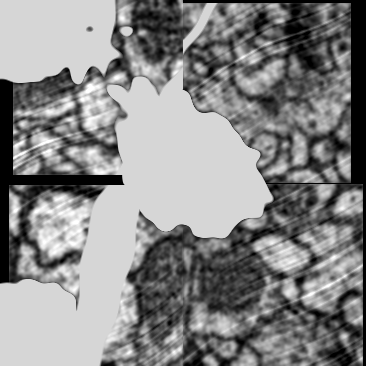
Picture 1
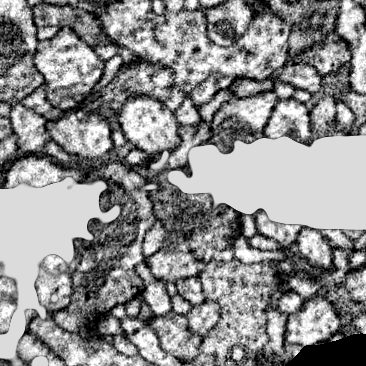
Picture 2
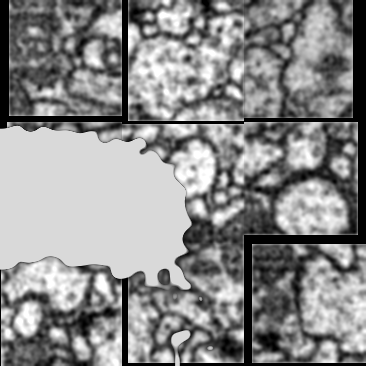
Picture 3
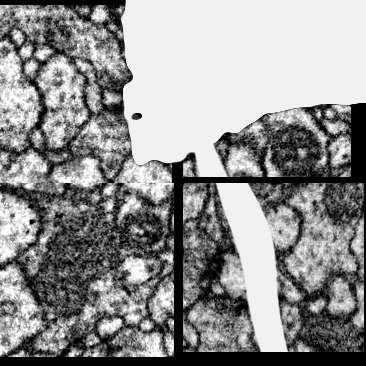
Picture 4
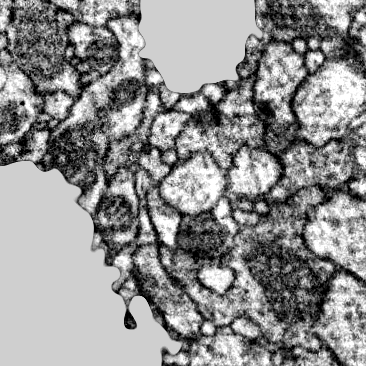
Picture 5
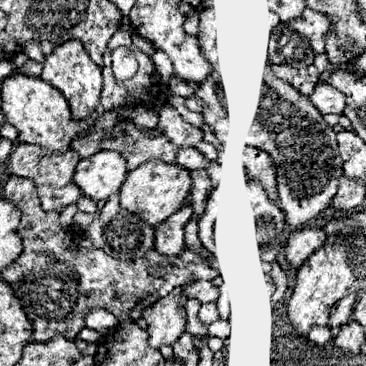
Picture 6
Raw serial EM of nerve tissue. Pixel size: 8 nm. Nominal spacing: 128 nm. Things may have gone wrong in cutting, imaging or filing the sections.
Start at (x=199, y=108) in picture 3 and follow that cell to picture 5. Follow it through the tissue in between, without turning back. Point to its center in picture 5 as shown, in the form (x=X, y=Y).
(x=222, y=136)

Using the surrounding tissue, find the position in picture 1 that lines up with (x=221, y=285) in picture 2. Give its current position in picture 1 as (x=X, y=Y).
(x=256, y=350)

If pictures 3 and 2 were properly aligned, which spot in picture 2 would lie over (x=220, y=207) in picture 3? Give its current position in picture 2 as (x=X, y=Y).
(x=128, y=173)

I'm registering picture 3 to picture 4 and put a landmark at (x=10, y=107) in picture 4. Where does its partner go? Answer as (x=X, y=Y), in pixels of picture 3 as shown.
(x=307, y=91)

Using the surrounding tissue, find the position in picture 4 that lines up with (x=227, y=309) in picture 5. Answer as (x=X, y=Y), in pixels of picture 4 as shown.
(x=122, y=302)

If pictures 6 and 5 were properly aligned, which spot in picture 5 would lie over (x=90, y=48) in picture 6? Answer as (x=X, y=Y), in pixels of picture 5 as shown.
(x=259, y=49)

